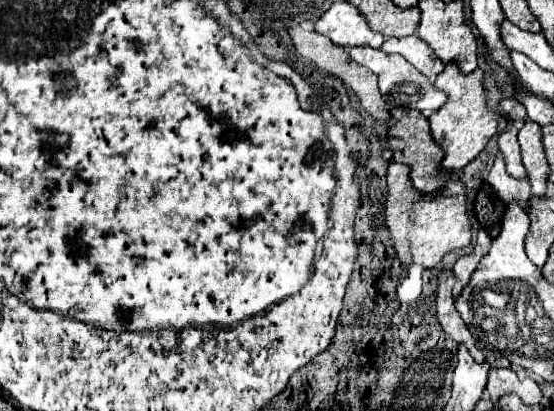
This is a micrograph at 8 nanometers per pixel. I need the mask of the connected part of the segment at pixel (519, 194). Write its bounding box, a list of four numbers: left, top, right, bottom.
[486,153,530,207]

